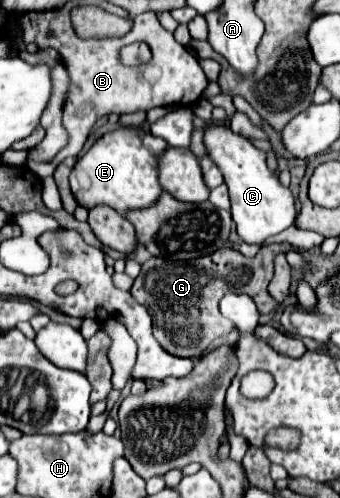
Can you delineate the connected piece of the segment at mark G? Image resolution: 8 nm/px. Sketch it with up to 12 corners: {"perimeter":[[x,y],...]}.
{"perimeter":[[233,248],[191,262],[149,258],[131,294],[171,330],[171,354],[203,356],[235,330],[225,294],[247,294],[259,314],[277,254]]}

